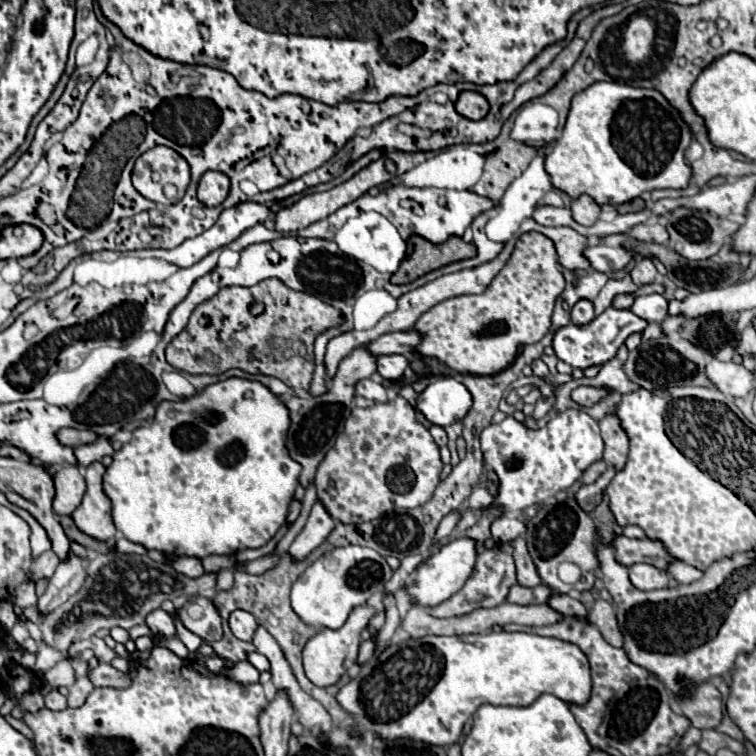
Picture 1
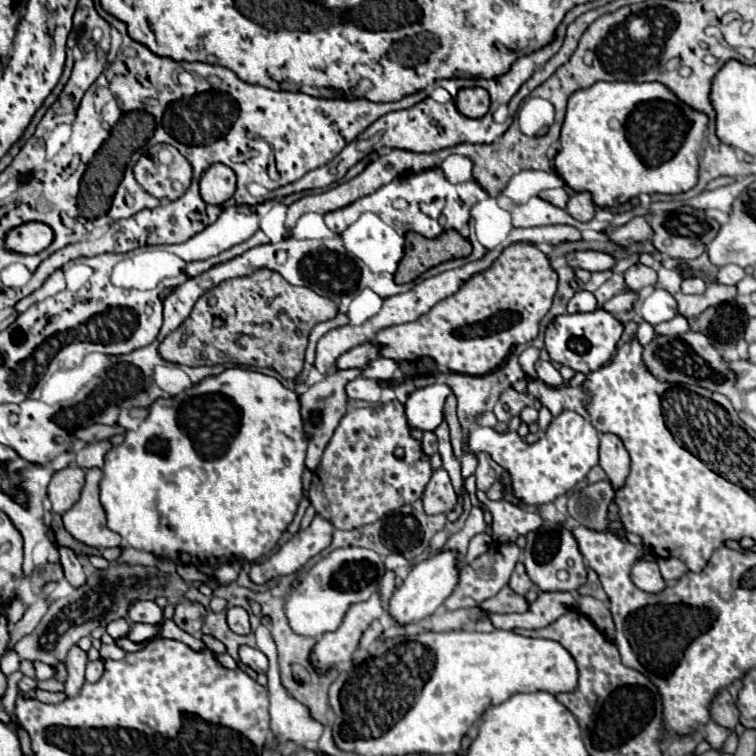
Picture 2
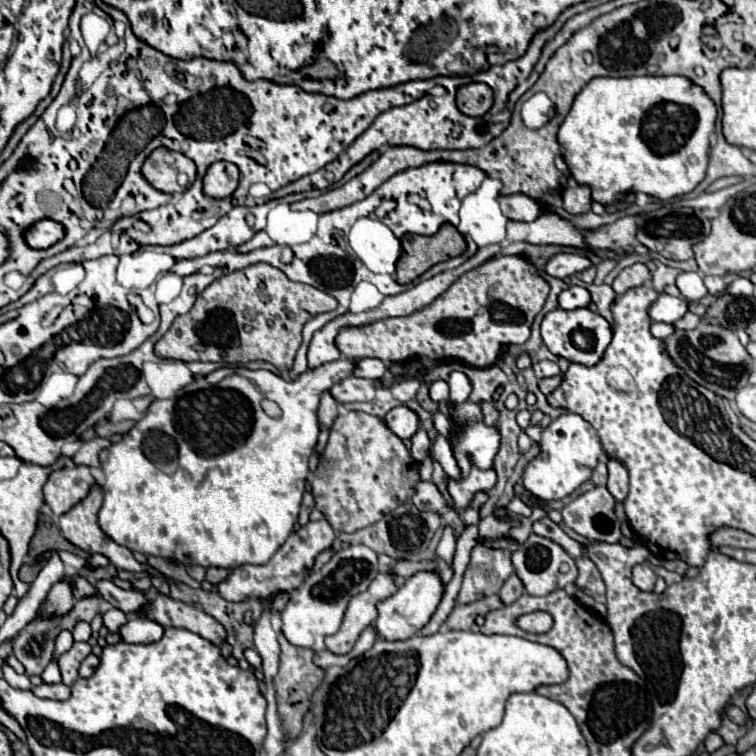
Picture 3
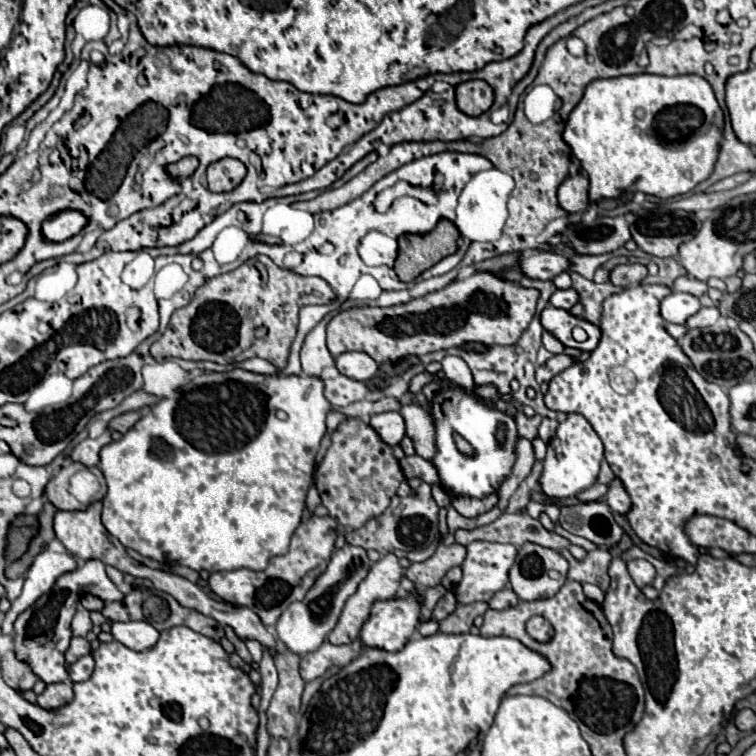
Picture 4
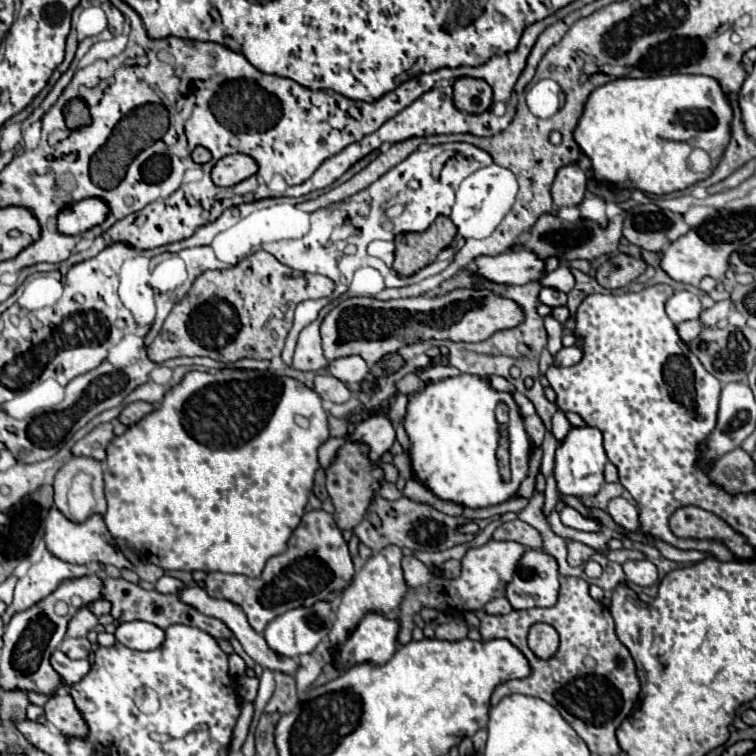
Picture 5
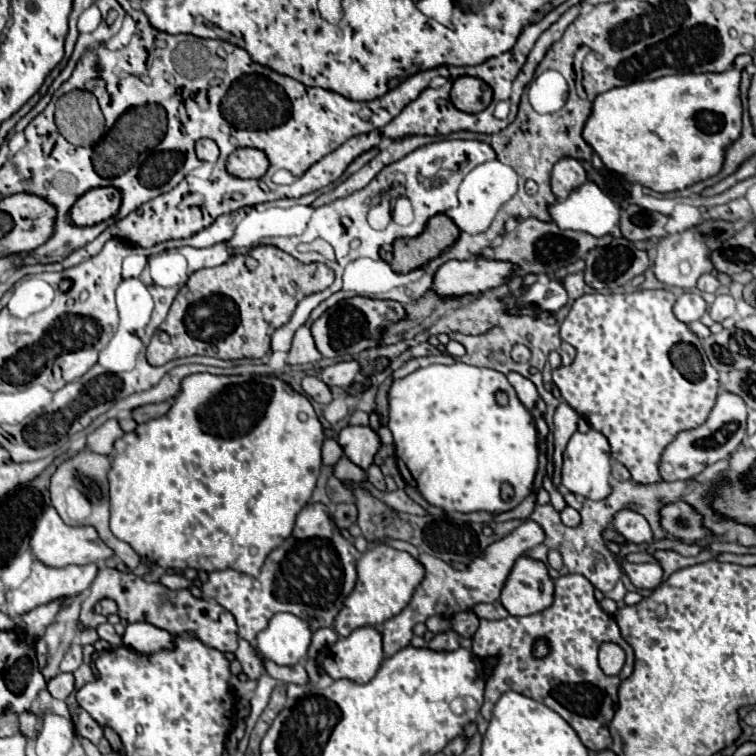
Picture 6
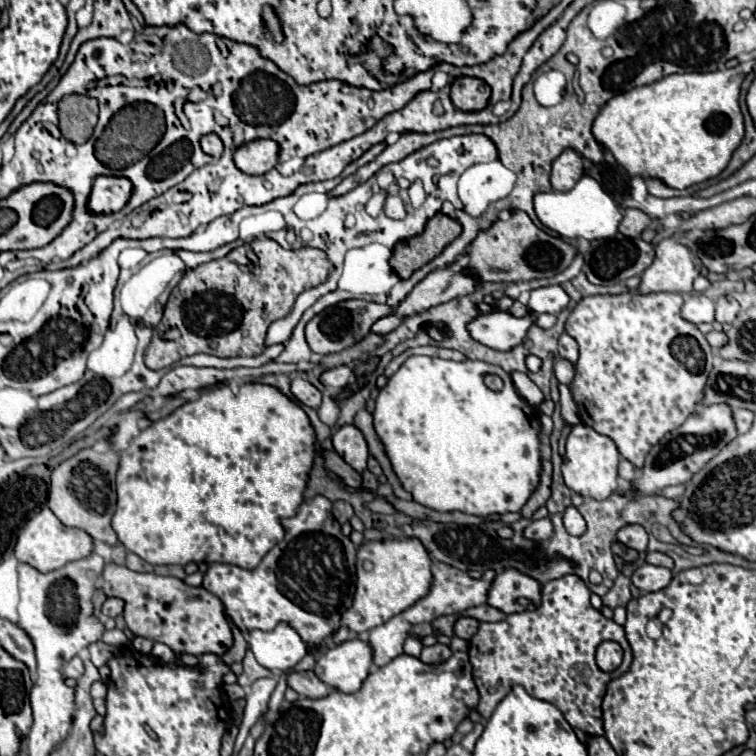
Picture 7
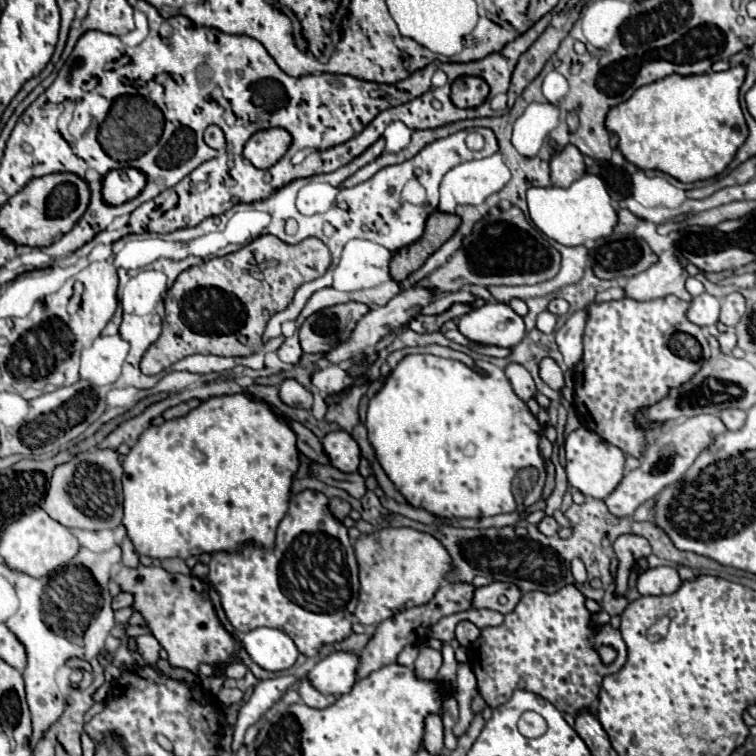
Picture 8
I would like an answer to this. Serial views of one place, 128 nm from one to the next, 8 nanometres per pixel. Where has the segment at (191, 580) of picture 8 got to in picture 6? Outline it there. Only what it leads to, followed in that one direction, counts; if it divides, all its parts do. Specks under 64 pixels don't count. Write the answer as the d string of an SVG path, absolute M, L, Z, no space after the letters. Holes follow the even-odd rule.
M104 568L94 578L88 598L94 604L102 598L114 600L118 604L118 616L126 622L150 622L162 630L168 630L170 634L194 632L204 644L220 652L236 652L238 648L238 626L234 616L224 606L218 606L218 602L194 598L190 590L170 590L160 582L144 582L130 572Z

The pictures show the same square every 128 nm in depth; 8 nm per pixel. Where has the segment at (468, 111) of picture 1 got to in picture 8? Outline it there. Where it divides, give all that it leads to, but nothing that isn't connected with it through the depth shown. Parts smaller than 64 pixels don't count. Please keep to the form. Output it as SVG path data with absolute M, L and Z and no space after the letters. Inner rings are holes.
M460 76L452 82L450 100L458 108L476 108L488 98L488 84L478 76Z

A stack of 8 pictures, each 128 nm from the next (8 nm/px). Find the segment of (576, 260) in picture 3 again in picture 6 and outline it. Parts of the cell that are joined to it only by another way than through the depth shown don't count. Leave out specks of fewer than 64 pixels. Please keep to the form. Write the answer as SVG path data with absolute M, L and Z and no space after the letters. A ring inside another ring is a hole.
M470 258L470 260L450 260L446 262L434 276L434 290L440 296L460 296L466 292L486 292L490 288L502 286L512 280L516 274L510 274L510 266L506 262L494 262L494 258Z

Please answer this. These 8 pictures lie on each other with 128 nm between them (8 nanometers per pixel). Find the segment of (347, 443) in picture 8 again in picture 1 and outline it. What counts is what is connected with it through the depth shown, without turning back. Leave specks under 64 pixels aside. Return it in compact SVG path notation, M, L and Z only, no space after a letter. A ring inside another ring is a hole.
M448 376L434 380L420 396L418 396L418 410L438 426L450 426L460 422L472 406L472 394L466 386Z

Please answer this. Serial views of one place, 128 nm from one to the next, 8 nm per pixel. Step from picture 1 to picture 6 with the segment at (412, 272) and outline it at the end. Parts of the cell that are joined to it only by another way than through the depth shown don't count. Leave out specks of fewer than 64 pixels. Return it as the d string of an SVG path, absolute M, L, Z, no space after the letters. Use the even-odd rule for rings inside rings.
M436 214L428 220L420 236L394 240L394 258L390 266L394 272L410 272L420 268L450 248L458 238L458 226L446 214Z

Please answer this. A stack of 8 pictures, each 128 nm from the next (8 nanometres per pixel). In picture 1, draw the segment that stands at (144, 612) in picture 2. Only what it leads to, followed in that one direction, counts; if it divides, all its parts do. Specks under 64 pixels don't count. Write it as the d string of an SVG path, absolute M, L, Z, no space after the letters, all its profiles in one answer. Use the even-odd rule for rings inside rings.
M154 610L152 614L148 614L146 618L146 626L152 630L152 634L156 636L164 636L164 638L174 638L176 626L174 626L174 618L170 614L166 614L164 610Z

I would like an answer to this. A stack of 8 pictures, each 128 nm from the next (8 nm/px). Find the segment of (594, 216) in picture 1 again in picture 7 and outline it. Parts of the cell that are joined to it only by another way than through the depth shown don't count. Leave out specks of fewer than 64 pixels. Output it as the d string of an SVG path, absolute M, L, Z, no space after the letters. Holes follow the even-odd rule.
M564 150L552 164L550 182L554 190L566 192L574 188L578 178L582 178L582 158L574 150Z

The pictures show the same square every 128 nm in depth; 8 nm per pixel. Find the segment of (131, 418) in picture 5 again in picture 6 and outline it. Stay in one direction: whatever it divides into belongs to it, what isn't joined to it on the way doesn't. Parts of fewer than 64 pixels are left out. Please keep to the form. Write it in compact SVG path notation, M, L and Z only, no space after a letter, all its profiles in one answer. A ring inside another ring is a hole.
M162 402L162 404L144 404L144 406L138 406L132 410L132 418L142 424L146 420L152 420L152 418L158 418L162 414L166 414L170 408L170 402Z

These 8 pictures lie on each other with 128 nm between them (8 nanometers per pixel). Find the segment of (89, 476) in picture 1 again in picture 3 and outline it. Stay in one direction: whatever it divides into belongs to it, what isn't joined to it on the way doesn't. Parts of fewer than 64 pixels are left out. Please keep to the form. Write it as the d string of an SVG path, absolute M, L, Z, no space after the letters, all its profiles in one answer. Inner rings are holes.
M94 484L94 486L90 488L88 496L86 496L82 502L78 502L72 510L68 510L66 514L60 516L60 530L62 530L62 536L64 536L66 540L70 540L74 546L78 546L78 548L82 548L84 552L88 552L88 554L94 554L94 552L104 554L106 558L110 558L110 562L112 562L116 568L130 570L130 572L150 570L152 574L158 574L158 572L152 570L148 564L136 562L134 556L132 556L132 552L130 552L126 546L116 544L110 536L106 536L106 534L102 532L102 528L98 526L98 510L100 510L100 506L102 506L102 488L100 488L98 484Z

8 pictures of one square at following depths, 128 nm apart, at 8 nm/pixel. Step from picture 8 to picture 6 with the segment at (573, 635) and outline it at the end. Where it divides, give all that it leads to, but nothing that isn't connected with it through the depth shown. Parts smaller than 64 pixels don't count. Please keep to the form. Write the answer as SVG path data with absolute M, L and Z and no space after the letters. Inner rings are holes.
M566 574L556 578L554 586L554 602L544 612L532 616L508 616L504 620L480 620L480 626L472 638L472 652L480 658L500 658L494 672L486 680L484 706L480 714L490 720L498 698L504 692L514 690L544 702L576 730L588 750L602 752L612 746L608 726L618 710L620 676L632 674L634 654L620 636L614 618L600 608L598 600L594 598L594 586L586 578L580 574ZM536 638L546 638L550 642L552 652L544 660L532 656L532 644ZM604 642L614 642L626 652L626 664L618 676L606 676L598 666L598 648Z

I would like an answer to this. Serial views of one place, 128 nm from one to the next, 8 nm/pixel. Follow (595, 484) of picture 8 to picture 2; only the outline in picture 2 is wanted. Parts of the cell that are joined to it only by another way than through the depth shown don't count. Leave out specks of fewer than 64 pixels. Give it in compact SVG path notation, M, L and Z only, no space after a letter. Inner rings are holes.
M562 412L560 416L552 418L546 434L534 444L528 444L524 438L520 438L518 428L521 422L518 416L512 418L508 422L508 432L496 432L494 428L486 426L472 428L468 446L472 452L490 454L496 464L510 472L514 478L514 496L526 506L540 506L570 492L580 480L586 478L588 470L598 464L600 434L580 414Z

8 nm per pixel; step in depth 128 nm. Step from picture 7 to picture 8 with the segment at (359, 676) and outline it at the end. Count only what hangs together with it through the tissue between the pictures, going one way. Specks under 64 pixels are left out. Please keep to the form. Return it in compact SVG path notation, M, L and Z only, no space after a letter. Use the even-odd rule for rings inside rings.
M332 652L326 658L318 660L314 668L308 672L308 680L322 694L348 694L356 682L356 670L360 666L360 658L352 652Z

